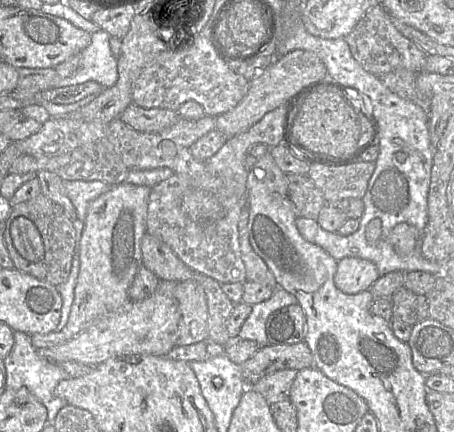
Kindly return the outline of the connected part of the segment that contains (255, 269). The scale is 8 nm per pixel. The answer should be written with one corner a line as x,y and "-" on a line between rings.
247,206
242,210
238,222
239,247
246,270
246,280
277,288
277,282
266,263
253,250
248,234
249,211

